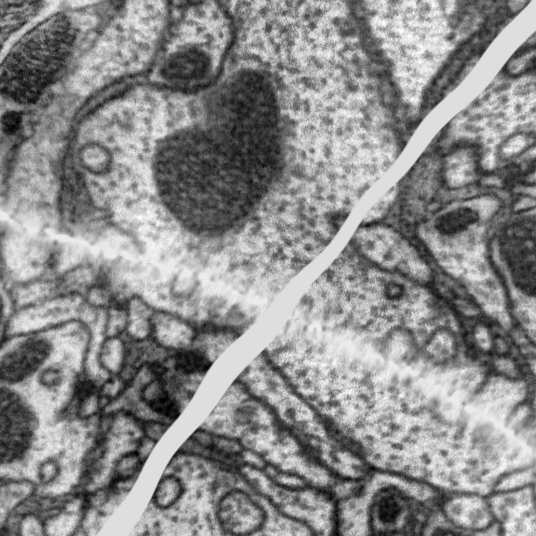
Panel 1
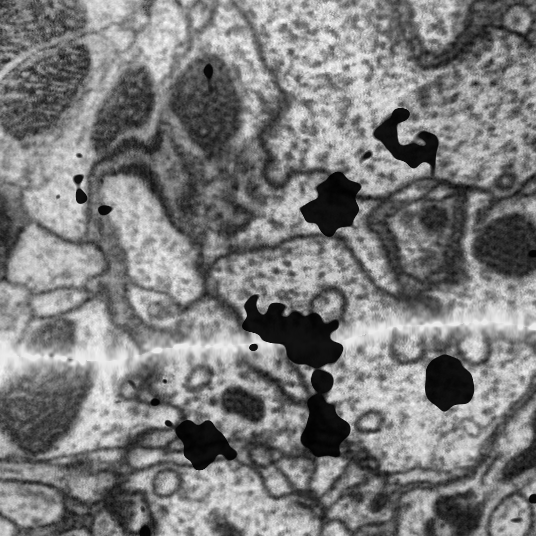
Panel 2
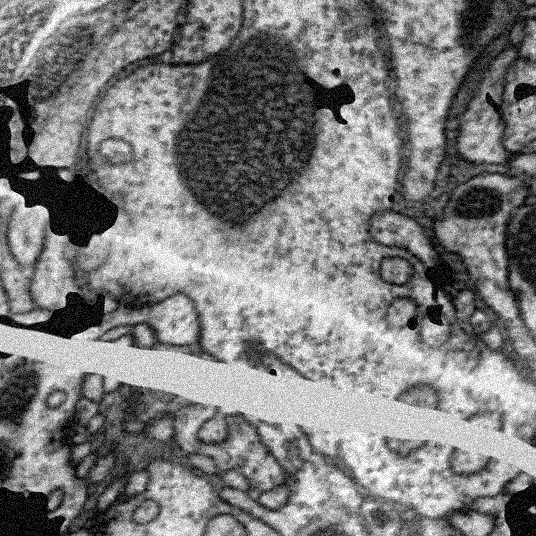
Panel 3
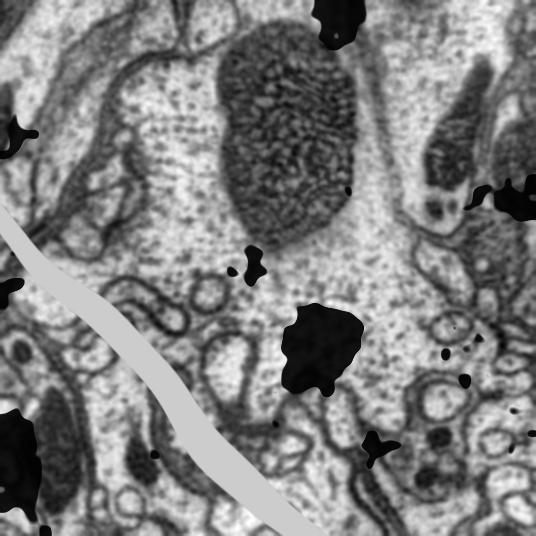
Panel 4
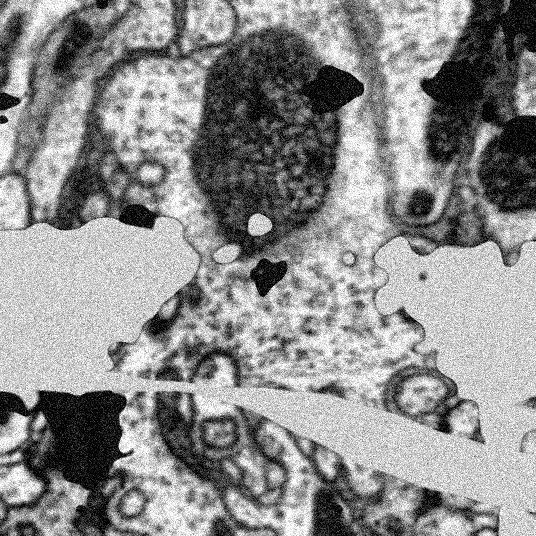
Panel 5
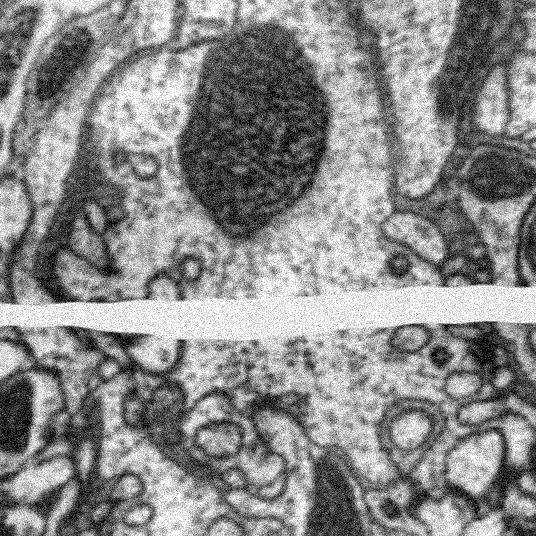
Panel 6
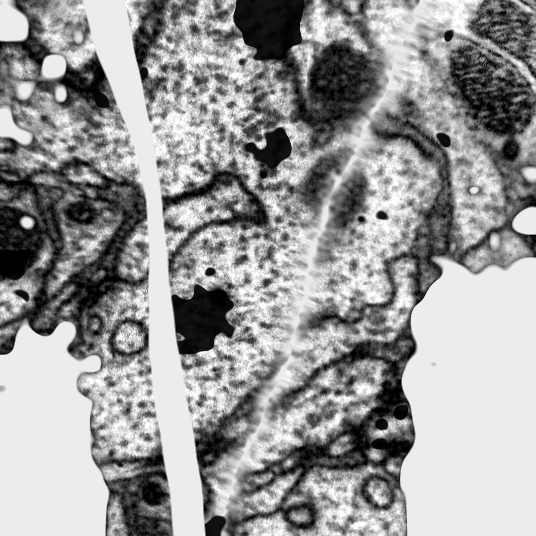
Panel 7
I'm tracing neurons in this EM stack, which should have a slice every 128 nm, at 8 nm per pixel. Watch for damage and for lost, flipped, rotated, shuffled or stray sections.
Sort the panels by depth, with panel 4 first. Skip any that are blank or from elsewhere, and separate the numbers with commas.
4, 5, 6, 3, 1, 7, 2

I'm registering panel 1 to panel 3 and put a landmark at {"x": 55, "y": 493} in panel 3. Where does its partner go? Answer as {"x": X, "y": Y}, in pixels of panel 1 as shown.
{"x": 52, "y": 459}

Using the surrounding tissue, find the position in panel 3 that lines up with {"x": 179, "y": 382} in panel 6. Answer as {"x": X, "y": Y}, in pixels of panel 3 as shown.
{"x": 190, "y": 348}

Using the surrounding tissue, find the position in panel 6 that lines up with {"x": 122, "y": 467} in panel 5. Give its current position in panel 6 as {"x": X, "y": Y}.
{"x": 124, "y": 482}

